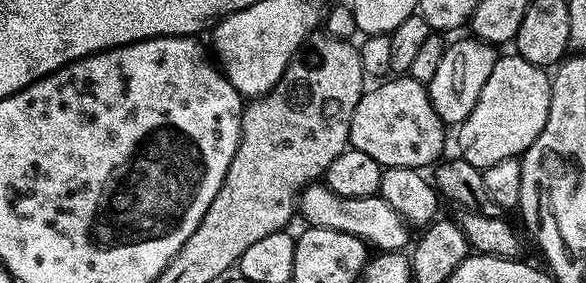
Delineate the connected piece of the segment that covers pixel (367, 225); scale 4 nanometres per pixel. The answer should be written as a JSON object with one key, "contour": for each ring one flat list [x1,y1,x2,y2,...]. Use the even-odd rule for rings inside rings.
{"contour":[[313,183,305,187,298,202,299,216,308,220,309,226,317,225,334,231,346,231,346,235,358,235,358,239,365,241,373,250,385,253,404,251,409,248,408,232,410,226,407,221,386,203,379,195,375,197,343,197,338,195,326,183]]}

